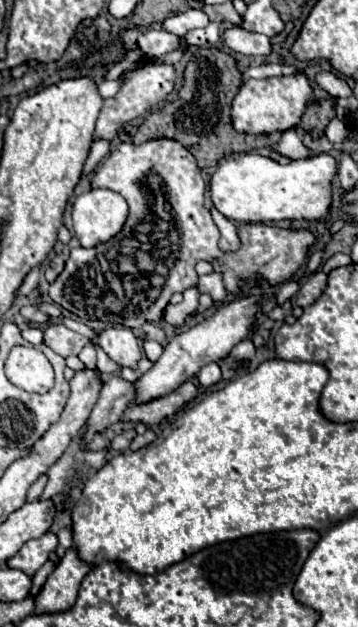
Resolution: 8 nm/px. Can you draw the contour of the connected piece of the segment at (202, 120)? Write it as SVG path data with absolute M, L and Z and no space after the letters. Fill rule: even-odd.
M198 49L184 71L184 87L174 103L164 105L144 119L134 135L134 143L146 143L158 137L180 141L198 161L198 167L212 167L232 153L254 151L254 135L238 133L232 127L230 107L234 95L242 87L242 73L236 59L218 49ZM192 105L192 107L190 107Z

